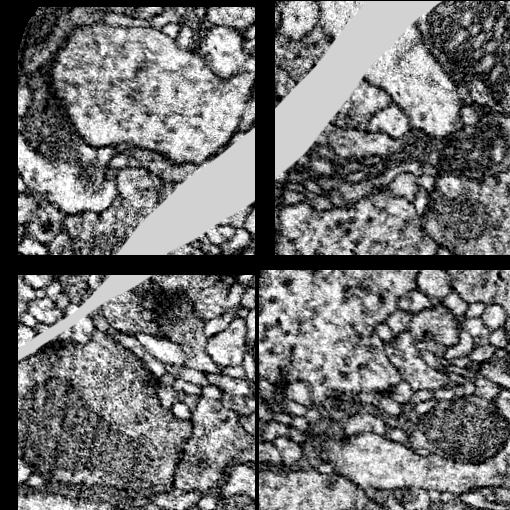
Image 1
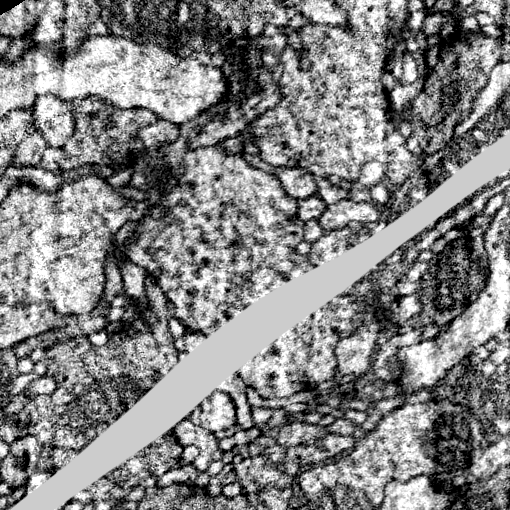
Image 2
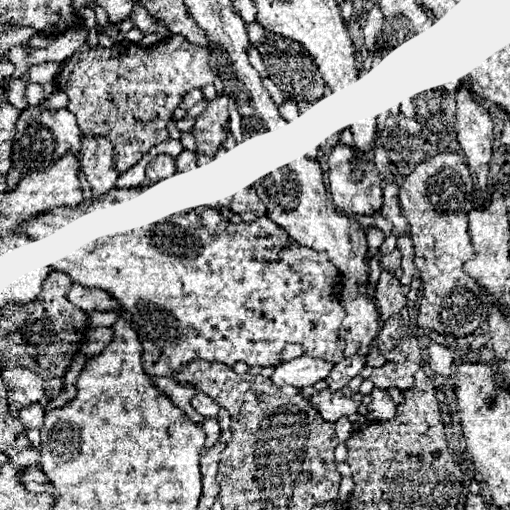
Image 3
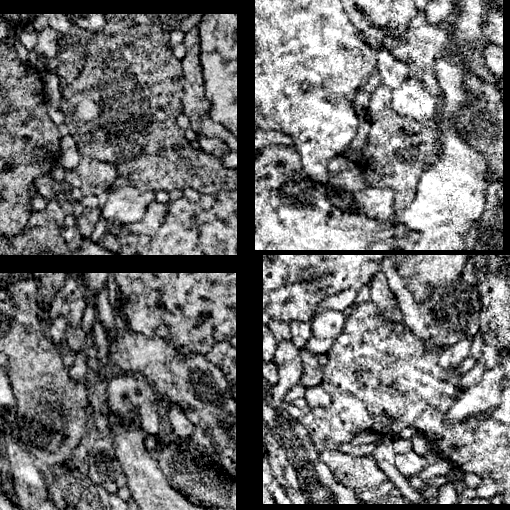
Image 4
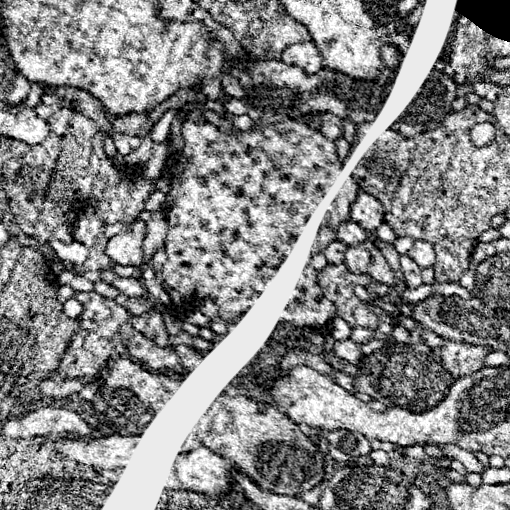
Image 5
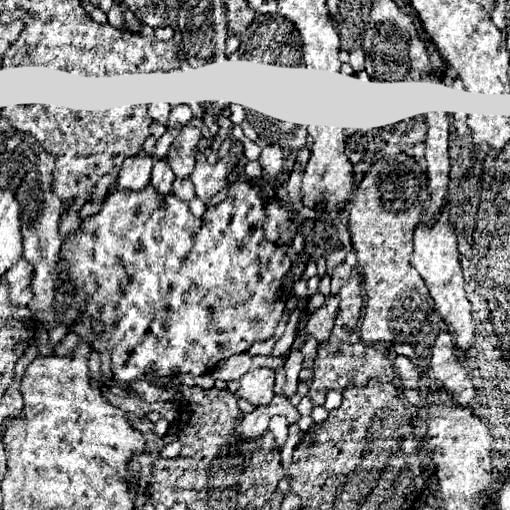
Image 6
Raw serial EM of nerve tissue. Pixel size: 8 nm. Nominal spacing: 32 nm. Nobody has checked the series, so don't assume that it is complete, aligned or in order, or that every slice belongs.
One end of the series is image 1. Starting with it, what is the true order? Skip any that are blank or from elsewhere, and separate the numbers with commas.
1, 5, 6, 2, 4, 3

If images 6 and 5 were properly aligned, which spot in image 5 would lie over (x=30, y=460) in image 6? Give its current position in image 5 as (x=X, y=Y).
(x=118, y=4)

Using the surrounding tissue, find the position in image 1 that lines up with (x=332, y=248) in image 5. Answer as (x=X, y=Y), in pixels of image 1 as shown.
(x=397, y=316)

